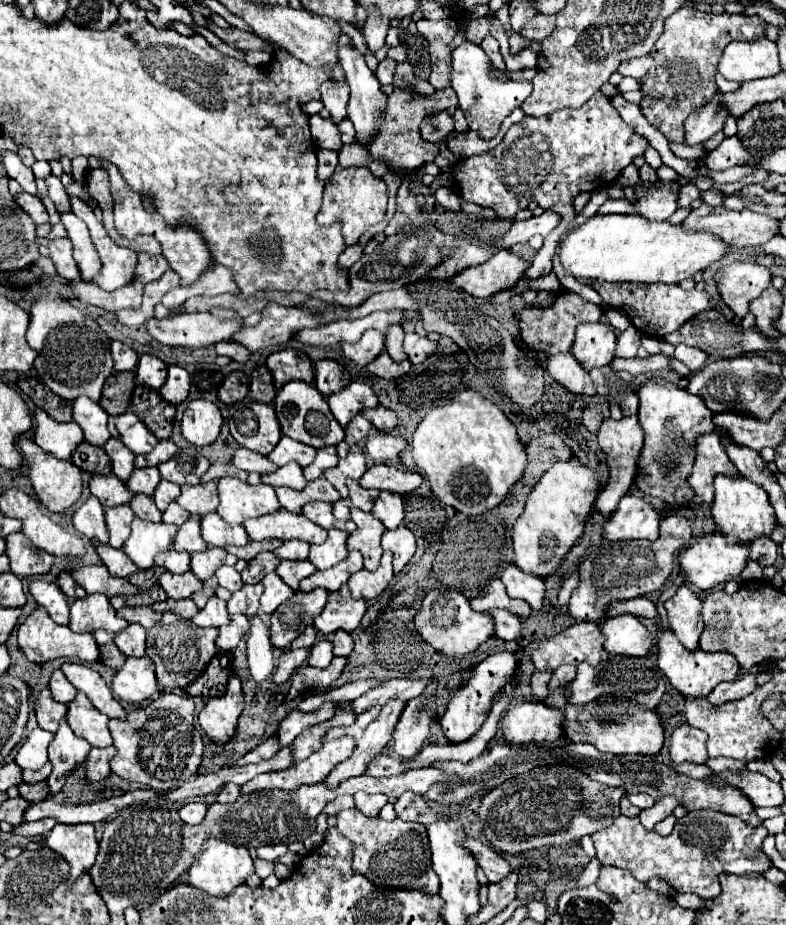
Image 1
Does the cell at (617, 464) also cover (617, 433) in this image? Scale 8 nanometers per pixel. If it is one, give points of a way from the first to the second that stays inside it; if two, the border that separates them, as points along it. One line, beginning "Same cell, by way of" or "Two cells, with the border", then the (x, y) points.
Same cell, by way of (616, 449)

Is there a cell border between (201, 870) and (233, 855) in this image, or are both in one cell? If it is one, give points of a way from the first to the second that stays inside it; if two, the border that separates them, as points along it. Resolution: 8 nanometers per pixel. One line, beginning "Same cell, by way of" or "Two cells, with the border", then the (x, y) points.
Same cell, by way of (216, 861)

